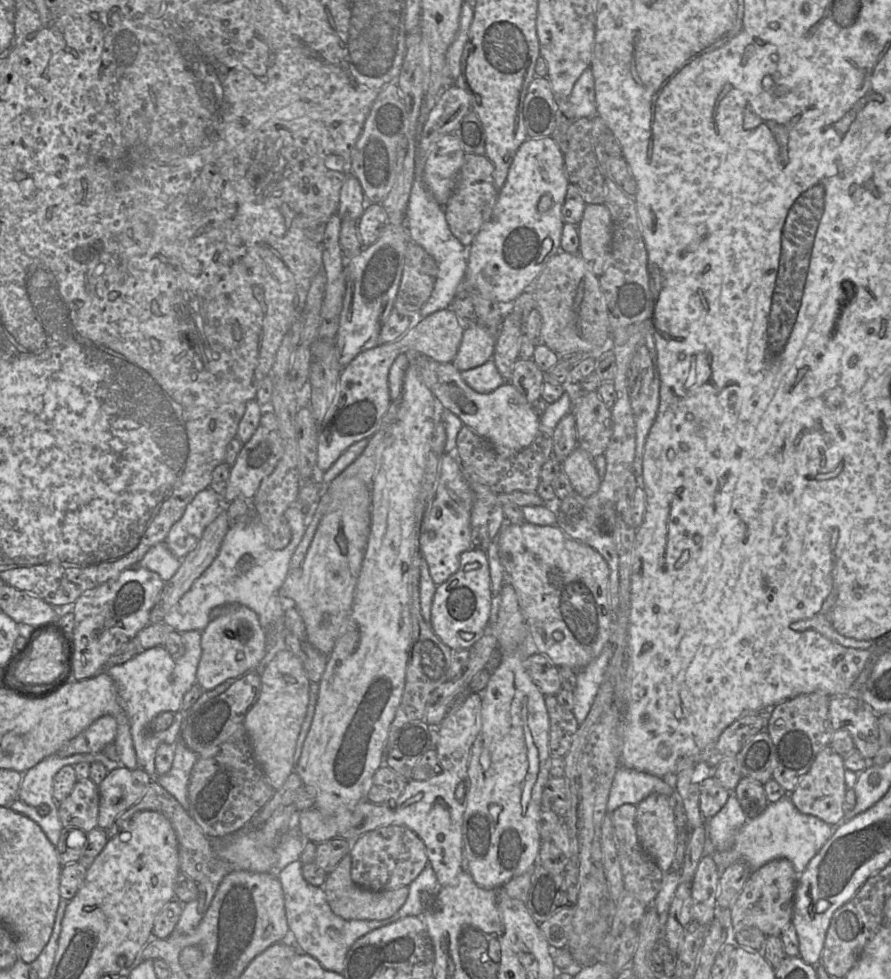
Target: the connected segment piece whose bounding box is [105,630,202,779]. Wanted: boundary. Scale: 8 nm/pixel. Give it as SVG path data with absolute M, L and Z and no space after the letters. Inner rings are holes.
M192 630L180 634L185 646L185 653L178 659L173 659L163 646L156 646L140 652L123 664L105 669L116 684L121 706L129 719L138 766L152 779L157 776L156 750L162 743L175 745L180 739L181 724L186 717L186 712L180 711L182 700L192 686L197 683L197 669L202 656L202 632ZM163 712L174 713L171 726L164 731L150 734L147 731L147 724Z

